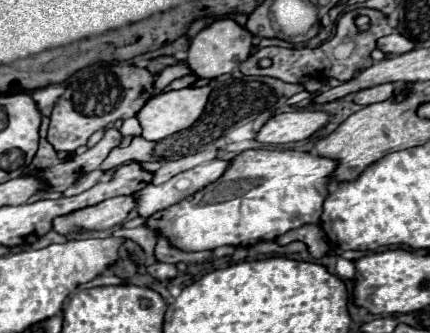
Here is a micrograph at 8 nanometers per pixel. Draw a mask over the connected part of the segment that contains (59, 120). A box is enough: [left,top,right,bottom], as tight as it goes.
[48,63,154,153]

